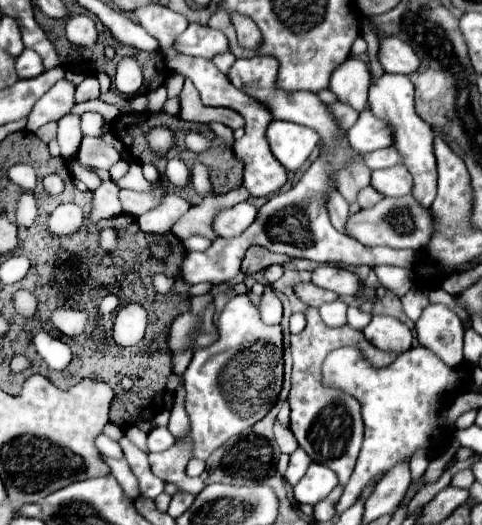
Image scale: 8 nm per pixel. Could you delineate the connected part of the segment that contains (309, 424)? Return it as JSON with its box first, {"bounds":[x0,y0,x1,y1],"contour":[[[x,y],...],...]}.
{"bounds":[289,307,397,483],"contour":[[[307,307],[305,311],[307,325],[299,335],[291,335],[291,355],[293,355],[293,377],[291,377],[291,393],[289,393],[289,407],[291,407],[291,431],[299,443],[299,447],[315,461],[339,475],[339,483],[347,483],[353,467],[357,463],[361,441],[363,441],[363,419],[361,419],[361,405],[355,397],[347,395],[341,389],[329,387],[323,383],[321,367],[325,357],[339,347],[355,347],[361,351],[363,359],[373,367],[389,367],[397,355],[377,351],[361,331],[343,325],[343,327],[327,327],[319,315],[319,309]]]}

